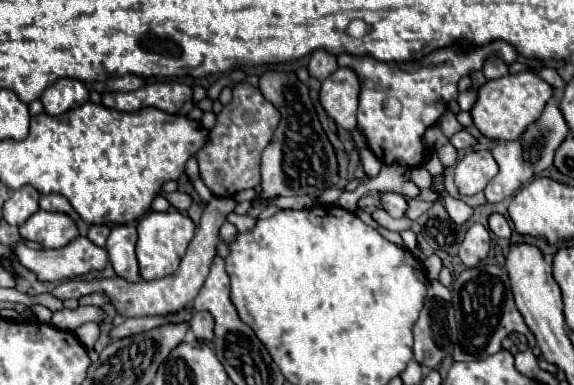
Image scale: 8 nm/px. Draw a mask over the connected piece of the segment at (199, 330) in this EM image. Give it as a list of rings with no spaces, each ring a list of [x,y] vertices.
[[[195,312],[191,318],[191,330],[195,332],[197,340],[211,342],[213,340],[213,326],[215,326],[215,320],[209,312]]]

